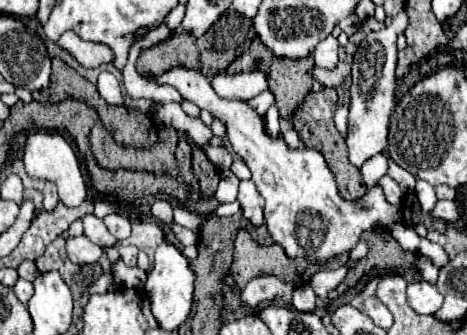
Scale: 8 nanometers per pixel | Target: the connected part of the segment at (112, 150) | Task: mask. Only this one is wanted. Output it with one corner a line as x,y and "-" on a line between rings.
97,121
95,127
91,129
89,143
91,143
91,151
93,151
95,159
97,159
97,163
103,169
109,169
109,171
129,169
129,171
147,171
147,173
157,173
157,175
171,173
173,177
177,177
177,165
175,165
175,157
173,157
175,147
177,147
177,131
173,131
173,129
161,129
159,131
159,141
151,149
131,149
131,147
117,145
113,141
113,137
105,131
101,121

